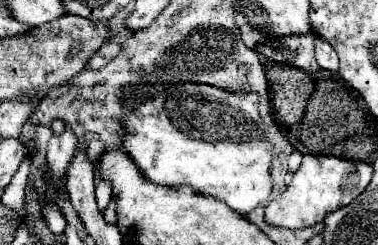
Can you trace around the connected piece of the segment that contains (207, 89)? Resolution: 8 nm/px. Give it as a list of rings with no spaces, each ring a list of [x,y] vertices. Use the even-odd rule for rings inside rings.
[[[185,82],[185,84],[177,84],[175,86],[175,92],[159,92],[155,94],[153,98],[149,98],[147,102],[143,102],[141,106],[137,106],[135,110],[131,112],[125,112],[123,118],[121,118],[121,126],[125,130],[123,134],[123,148],[125,152],[135,160],[135,164],[141,168],[141,172],[145,174],[145,178],[149,178],[151,182],[161,182],[165,186],[177,186],[177,184],[189,184],[193,188],[197,188],[199,192],[207,194],[207,196],[215,196],[219,200],[223,200],[231,210],[239,212],[239,214],[247,214],[251,212],[259,202],[267,200],[269,192],[271,192],[271,174],[269,174],[269,166],[271,166],[271,156],[273,156],[273,148],[271,144],[267,142],[267,130],[259,118],[259,110],[257,110],[257,94],[231,94],[231,92],[225,92],[221,88],[213,88],[213,86],[207,86],[207,84],[193,84],[193,82]]]

